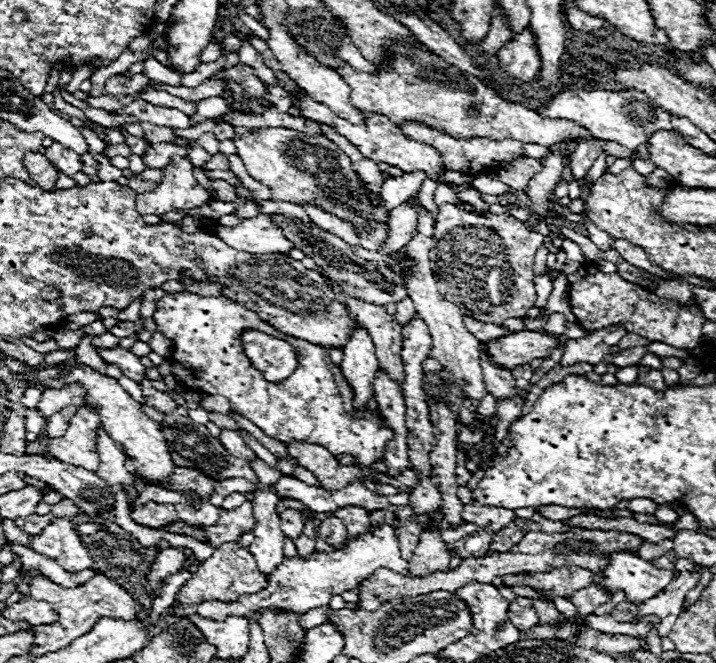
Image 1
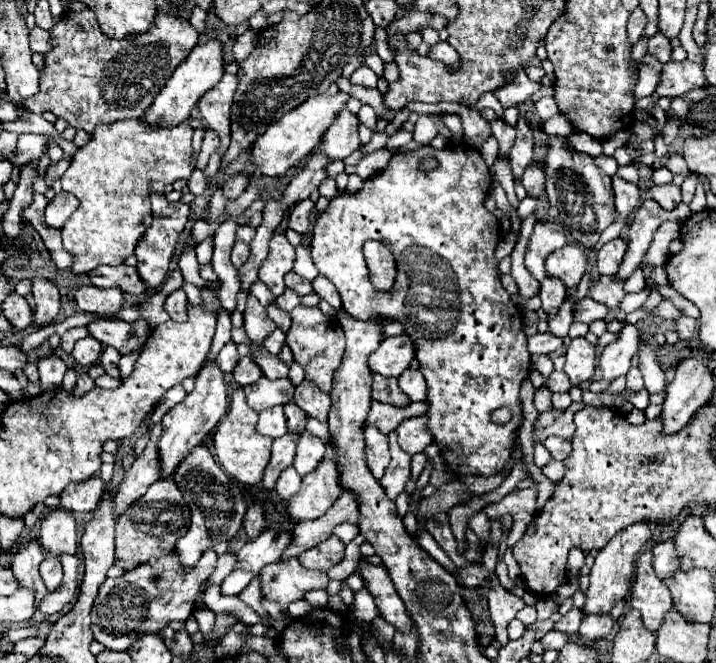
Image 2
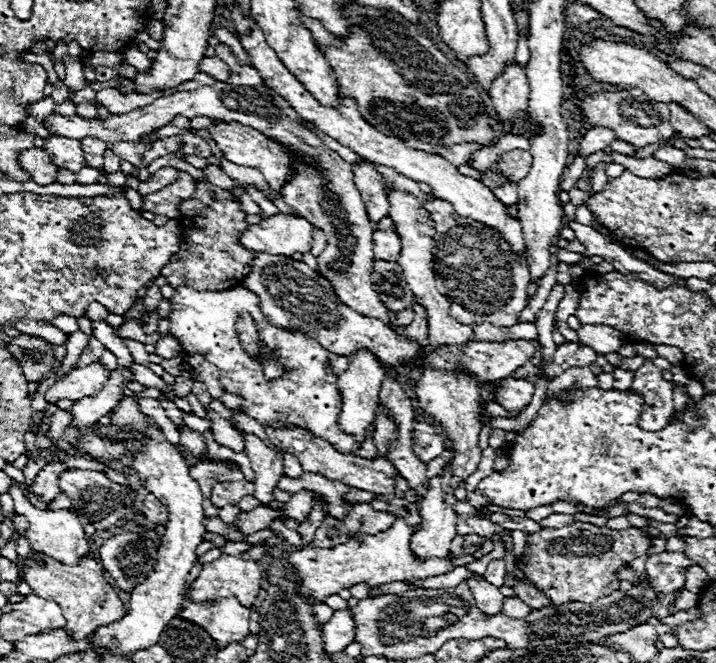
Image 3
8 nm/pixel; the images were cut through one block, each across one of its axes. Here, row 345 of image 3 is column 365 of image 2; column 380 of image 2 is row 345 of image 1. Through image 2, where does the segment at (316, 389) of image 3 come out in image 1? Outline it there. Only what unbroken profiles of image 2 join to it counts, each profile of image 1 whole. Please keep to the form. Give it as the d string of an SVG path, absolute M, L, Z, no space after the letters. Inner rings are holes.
M192 292L166 294L158 302L152 318L158 326L156 332L172 340L168 362L180 384L190 390L228 398L232 412L244 416L266 436L282 444L318 444L334 456L350 454L366 466L384 460L386 444L394 436L392 428L386 426L380 414L370 414L366 408L354 408L354 390L340 372L340 366L330 360L326 348L282 334L260 320L252 310L230 302L226 296L198 296ZM244 330L260 330L268 336L286 340L298 356L298 368L292 376L282 382L266 382L244 354Z

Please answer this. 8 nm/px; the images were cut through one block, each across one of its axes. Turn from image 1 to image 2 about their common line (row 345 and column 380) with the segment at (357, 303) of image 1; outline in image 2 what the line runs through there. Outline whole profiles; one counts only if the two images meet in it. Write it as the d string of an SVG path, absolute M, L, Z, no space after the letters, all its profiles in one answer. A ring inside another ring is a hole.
M374 374L372 398L378 402L386 402L390 406L410 406L410 398L406 398L406 394L402 394L398 380L386 378L380 374Z

